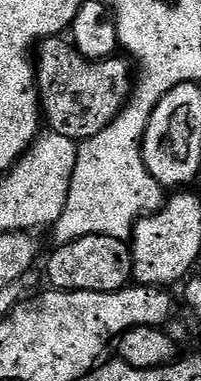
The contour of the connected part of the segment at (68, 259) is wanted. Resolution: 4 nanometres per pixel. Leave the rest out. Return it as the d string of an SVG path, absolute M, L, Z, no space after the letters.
M84 235L66 245L59 245L46 261L46 277L58 291L96 291L111 293L131 284L134 276L134 255L131 246L108 235Z

